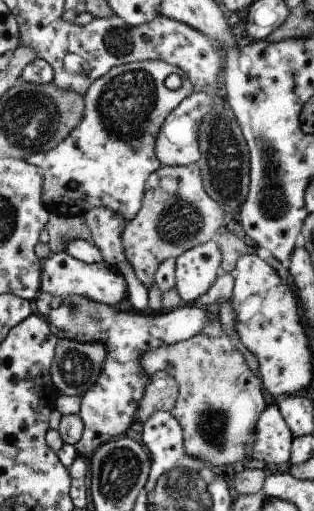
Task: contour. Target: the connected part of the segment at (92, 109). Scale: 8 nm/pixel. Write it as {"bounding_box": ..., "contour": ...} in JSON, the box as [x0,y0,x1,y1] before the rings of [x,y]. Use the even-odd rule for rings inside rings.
{"bounding_box":[24,60,194,221],"contour":[[[159,60],[119,65],[97,77],[82,96],[83,116],[69,131],[69,135],[49,152],[24,159],[26,163],[41,169],[41,202],[47,212],[63,217],[80,216],[89,207],[107,207],[113,213],[121,215],[125,221],[131,221],[139,212],[147,177],[160,167],[154,155],[156,133],[165,117],[179,105],[181,99],[185,99],[194,90],[191,83],[184,79],[179,68]],[[170,74],[175,74],[181,79],[181,85],[175,90],[167,89],[163,85],[164,79]]]}

